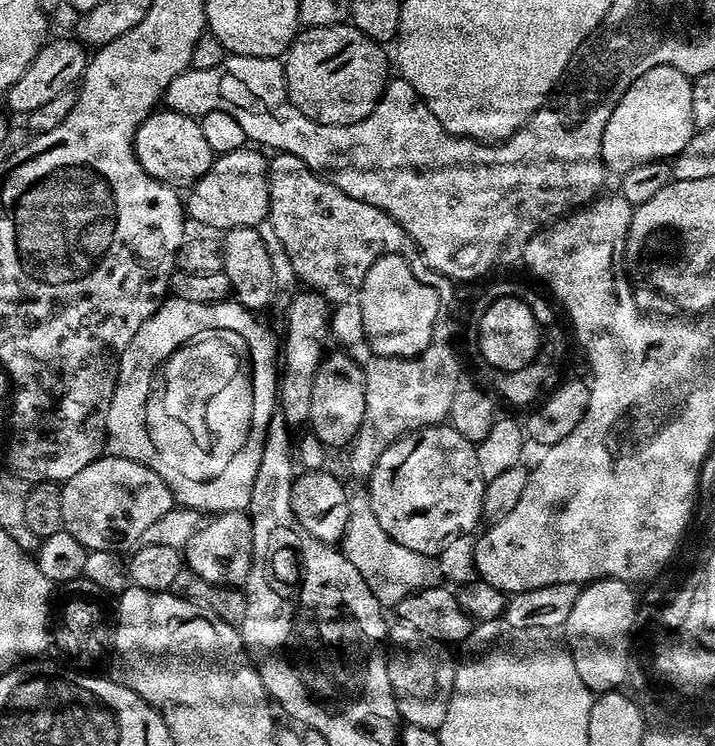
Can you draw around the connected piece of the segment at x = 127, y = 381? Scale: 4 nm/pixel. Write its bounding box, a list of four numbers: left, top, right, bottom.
[106,296,278,514]

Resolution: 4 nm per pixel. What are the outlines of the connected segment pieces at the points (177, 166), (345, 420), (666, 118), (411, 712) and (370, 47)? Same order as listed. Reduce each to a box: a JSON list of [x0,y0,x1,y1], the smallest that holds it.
[[136,110,214,186],[310,350,366,450],[602,64,694,174],[388,619,457,730],[282,22,390,126]]

